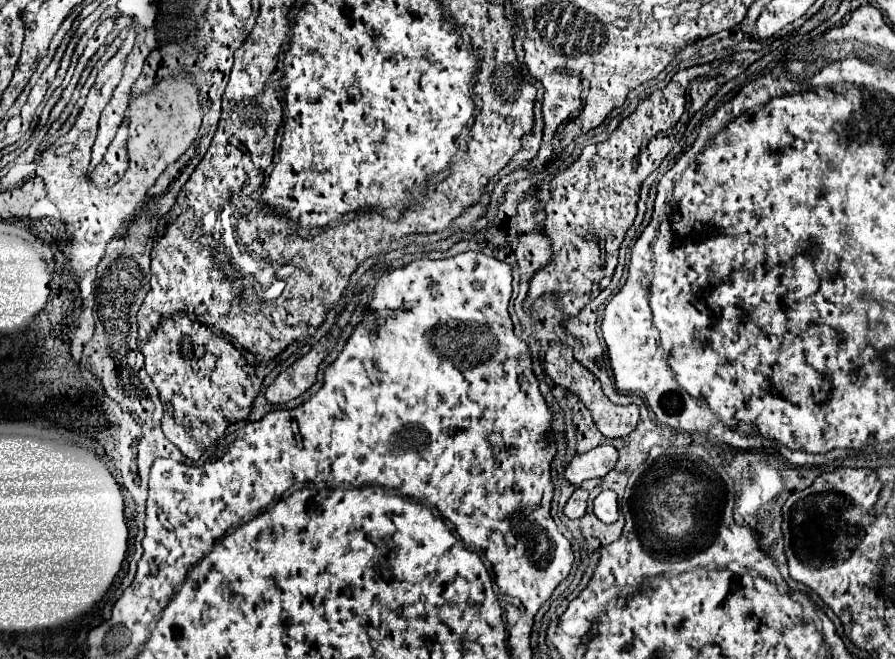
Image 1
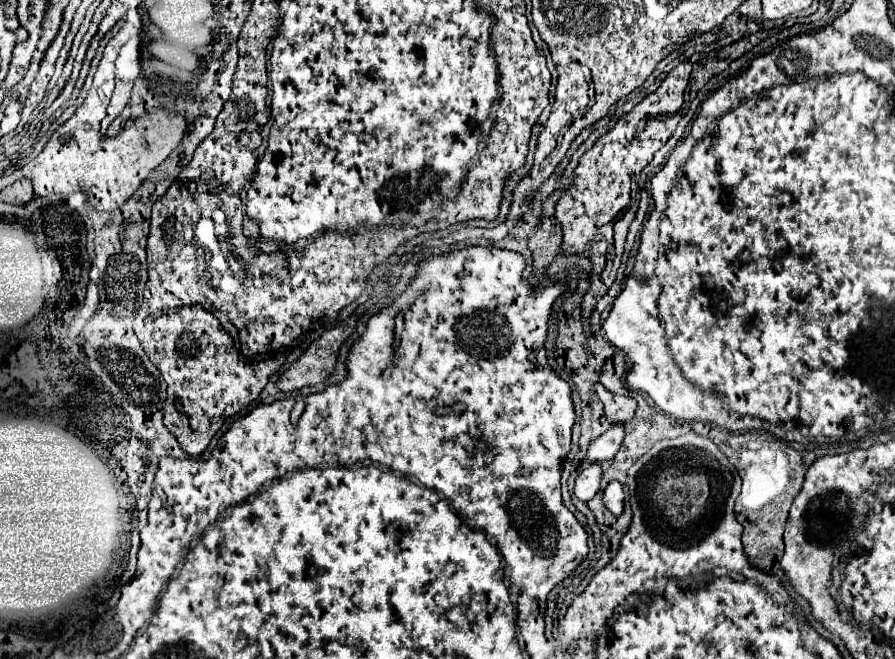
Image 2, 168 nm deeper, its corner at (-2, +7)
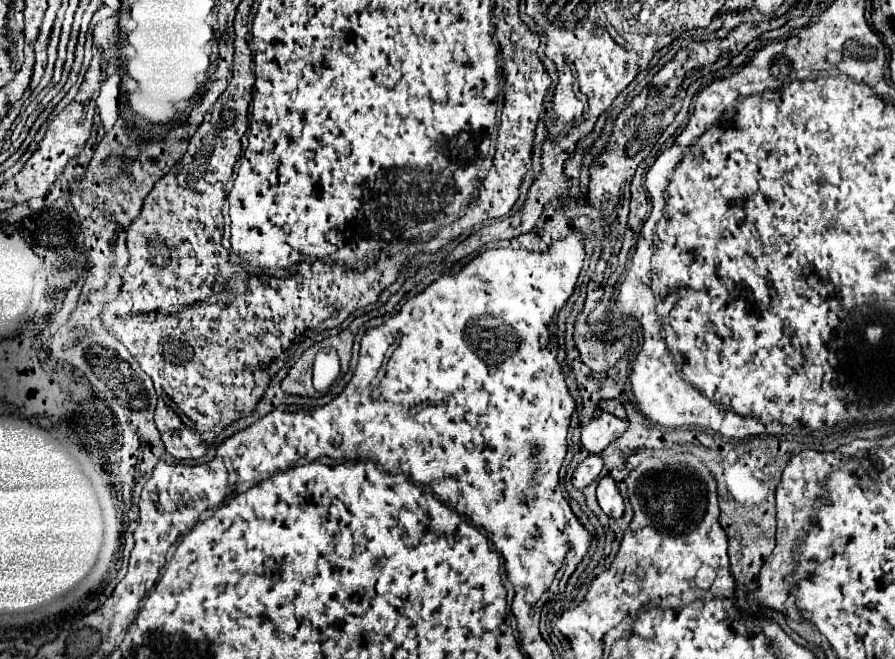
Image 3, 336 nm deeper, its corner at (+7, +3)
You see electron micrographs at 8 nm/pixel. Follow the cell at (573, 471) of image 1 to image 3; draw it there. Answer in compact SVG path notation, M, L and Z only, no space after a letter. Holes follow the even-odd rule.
M599 414L593 418L581 432L581 444L591 452L591 454L601 454L613 440L617 440L625 430L629 422L621 420L611 414Z

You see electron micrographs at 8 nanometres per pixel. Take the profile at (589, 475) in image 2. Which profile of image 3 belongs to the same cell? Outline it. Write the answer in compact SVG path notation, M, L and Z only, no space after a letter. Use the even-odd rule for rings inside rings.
M589 454L575 470L573 474L573 486L577 488L585 488L589 486L603 470L603 458L599 454Z

